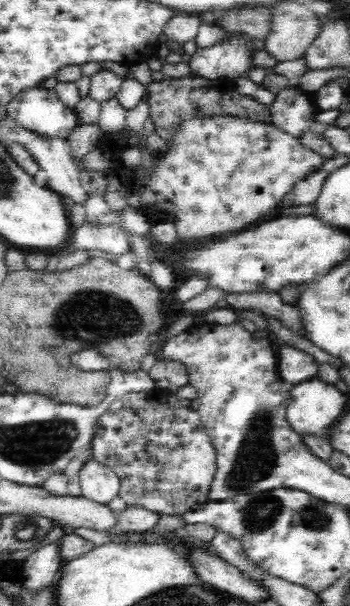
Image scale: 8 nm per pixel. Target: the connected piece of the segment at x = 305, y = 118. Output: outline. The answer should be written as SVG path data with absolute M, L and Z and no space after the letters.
M297 86L284 89L276 95L270 105L272 123L300 141L301 135L309 131L316 111L312 96L303 93Z

